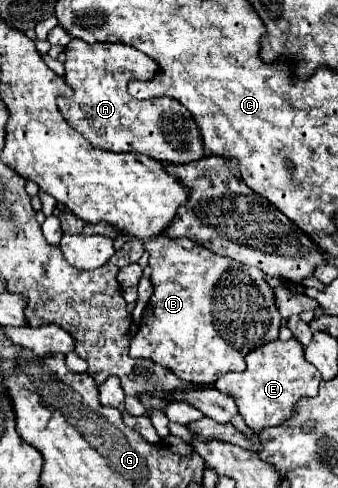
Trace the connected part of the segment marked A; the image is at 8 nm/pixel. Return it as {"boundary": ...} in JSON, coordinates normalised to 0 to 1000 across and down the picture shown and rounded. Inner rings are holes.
{"boundary":[[[213,78],[189,102],[195,111],[195,168],[213,176],[213,201],[172,201],[178,225],[195,246],[272,287],[272,299],[331,311],[414,311],[479,332],[544,336],[604,320],[604,299],[580,250],[544,225],[538,213],[503,201],[467,205],[396,205],[373,172],[385,160],[450,160],[467,143],[462,127],[432,111],[385,98],[379,90],[254,90],[249,82]],[[325,102],[337,107],[325,131]]]}

